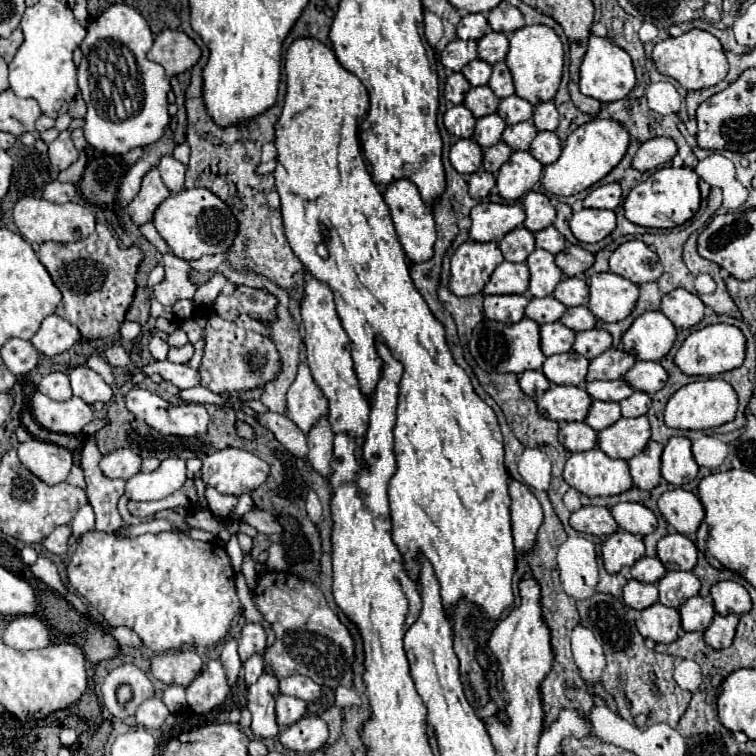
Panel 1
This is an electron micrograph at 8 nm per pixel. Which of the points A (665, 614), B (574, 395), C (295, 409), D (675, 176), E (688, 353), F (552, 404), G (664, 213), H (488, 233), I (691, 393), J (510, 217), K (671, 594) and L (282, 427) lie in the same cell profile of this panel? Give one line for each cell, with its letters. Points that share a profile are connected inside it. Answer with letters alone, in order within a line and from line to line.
A
B F
C
D G
E
H J
I
K
L

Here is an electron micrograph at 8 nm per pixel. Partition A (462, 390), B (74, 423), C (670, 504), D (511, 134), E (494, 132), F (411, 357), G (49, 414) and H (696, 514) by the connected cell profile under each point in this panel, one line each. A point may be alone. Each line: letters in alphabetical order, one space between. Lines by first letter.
A F
B G
C H
D
E

